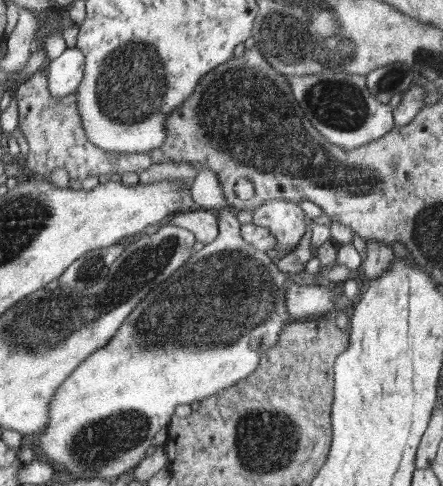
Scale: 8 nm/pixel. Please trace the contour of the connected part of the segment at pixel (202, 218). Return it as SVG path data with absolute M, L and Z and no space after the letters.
M206 209L177 213L171 223L189 229L197 237L197 241L204 244L212 243L218 237L220 229L217 212Z

